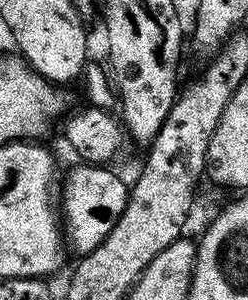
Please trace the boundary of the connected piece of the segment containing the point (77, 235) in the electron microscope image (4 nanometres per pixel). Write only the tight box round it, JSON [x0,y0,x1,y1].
[59,163,130,255]

